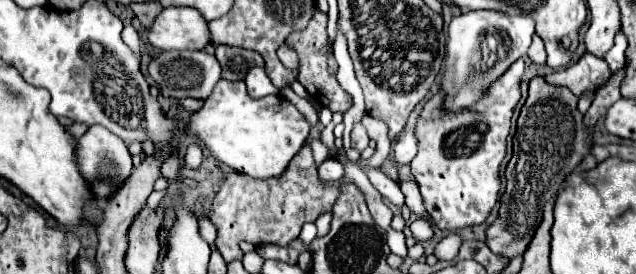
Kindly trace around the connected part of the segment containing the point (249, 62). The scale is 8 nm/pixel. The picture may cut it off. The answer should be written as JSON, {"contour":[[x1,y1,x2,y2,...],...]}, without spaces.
{"contour":[[215,46,215,58,223,68,223,78,243,80,253,66,263,66,261,54,237,46]]}

